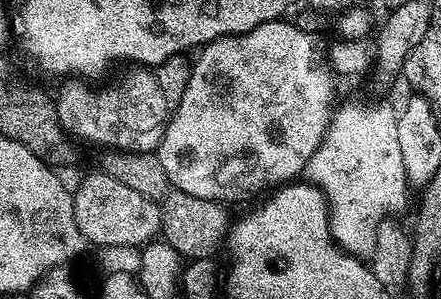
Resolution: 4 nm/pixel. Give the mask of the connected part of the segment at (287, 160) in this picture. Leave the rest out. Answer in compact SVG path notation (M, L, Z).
M286 18L269 20L263 24L257 24L252 30L240 32L237 36L222 36L219 40L214 40L205 45L197 53L194 60L194 69L190 72L190 77L186 80L186 85L182 88L182 97L177 97L172 108L172 115L168 126L164 130L164 138L159 142L156 149L161 164L172 178L172 182L184 194L196 194L196 198L208 198L219 202L225 201L225 196L230 196L233 192L244 192L248 188L254 188L262 179L266 179L273 185L281 185L285 182L293 181L295 178L307 171L312 154L322 144L322 139L326 137L326 131L330 128L330 122L334 119L336 111L336 99L334 100L334 80L335 73L328 63L328 48L322 45L321 35L305 32L297 28L293 22Z

